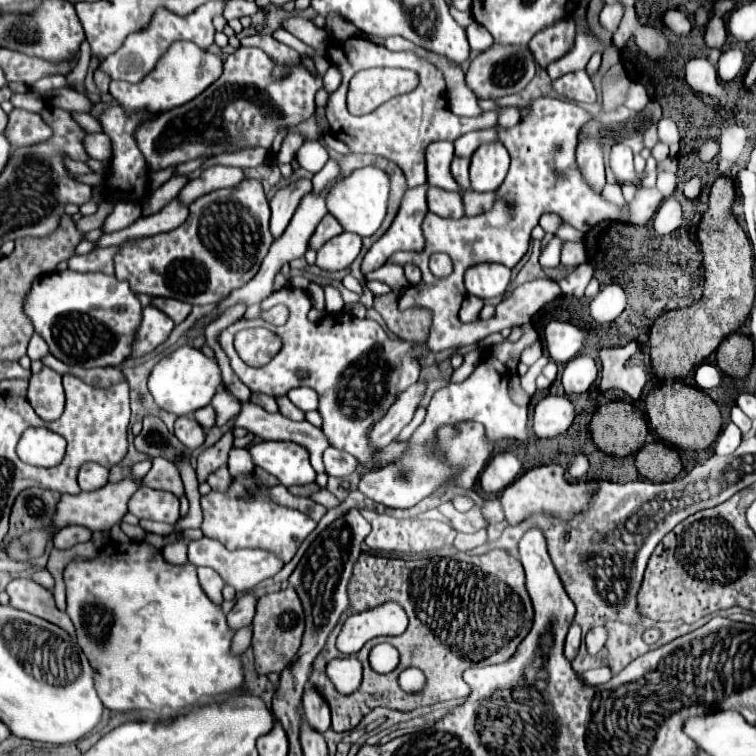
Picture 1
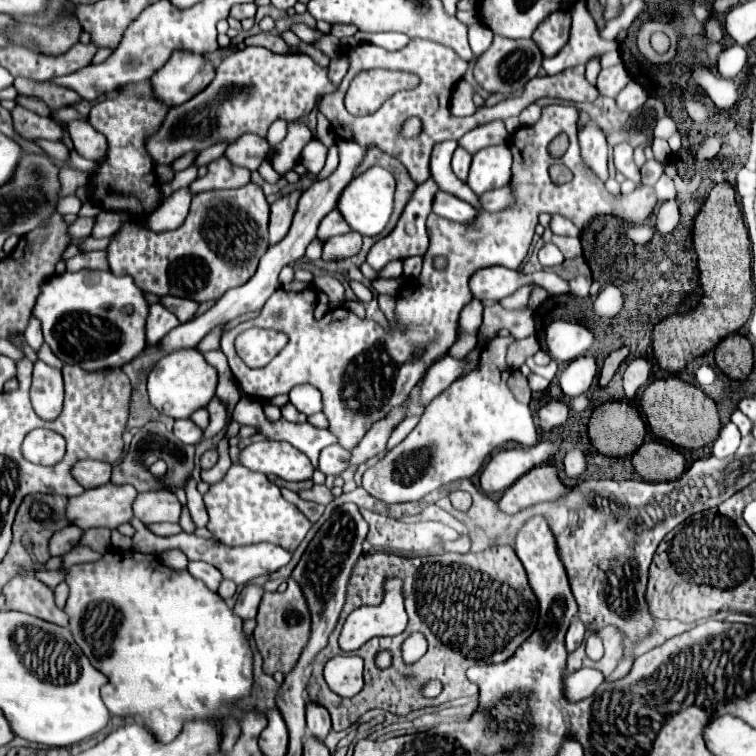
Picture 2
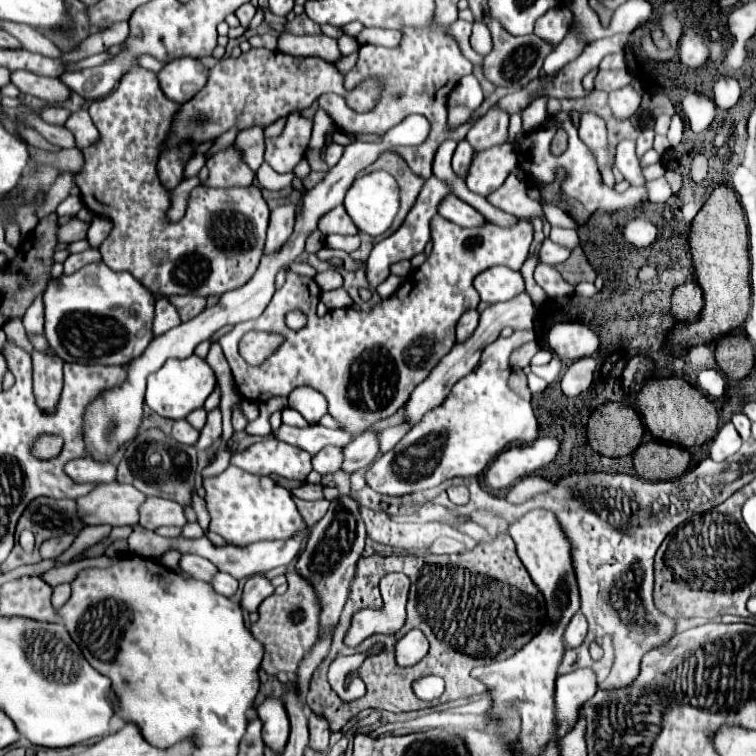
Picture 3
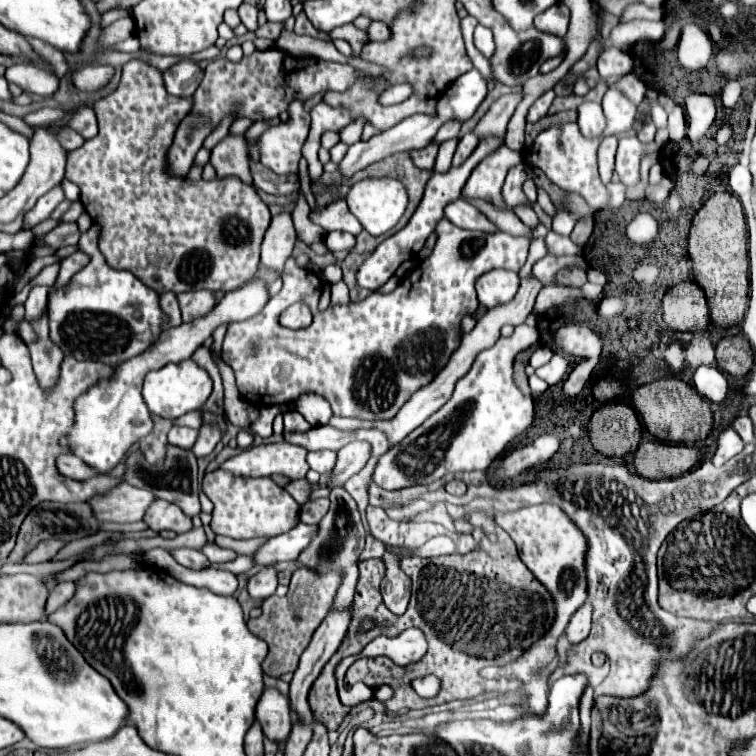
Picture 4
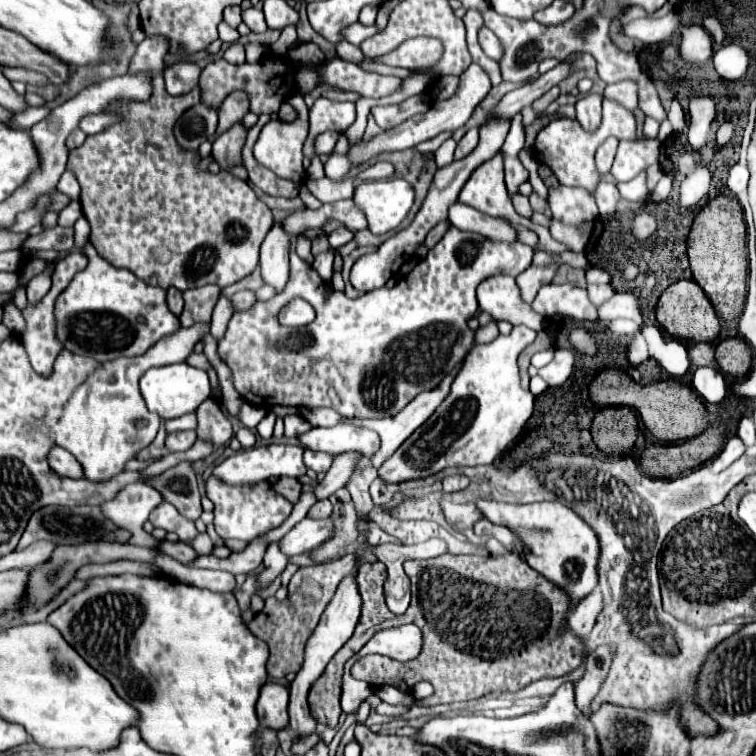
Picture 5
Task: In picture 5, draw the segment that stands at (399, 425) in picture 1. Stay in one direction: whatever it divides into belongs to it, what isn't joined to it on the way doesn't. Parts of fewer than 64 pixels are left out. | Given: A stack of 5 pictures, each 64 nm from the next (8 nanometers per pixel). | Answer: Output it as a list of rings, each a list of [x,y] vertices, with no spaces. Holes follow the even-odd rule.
[[[344,452],[344,454],[340,454],[334,460],[332,468],[328,470],[326,478],[314,486],[316,500],[330,498],[338,488],[342,488],[348,482],[354,466],[358,464],[358,458],[360,458],[360,454],[356,454],[356,452]]]

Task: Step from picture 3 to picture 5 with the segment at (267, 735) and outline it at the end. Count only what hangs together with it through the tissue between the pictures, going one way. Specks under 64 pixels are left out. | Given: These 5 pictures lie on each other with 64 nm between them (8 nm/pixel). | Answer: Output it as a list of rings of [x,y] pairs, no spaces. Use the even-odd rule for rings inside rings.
[[[266,682],[260,688],[256,712],[262,726],[270,726],[276,730],[288,726],[288,694],[288,688],[280,682]]]

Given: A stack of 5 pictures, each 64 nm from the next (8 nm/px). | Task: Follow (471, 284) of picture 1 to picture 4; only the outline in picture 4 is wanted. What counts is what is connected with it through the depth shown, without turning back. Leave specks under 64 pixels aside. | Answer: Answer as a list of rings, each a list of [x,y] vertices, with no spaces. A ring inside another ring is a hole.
[[[494,270],[478,278],[476,292],[482,306],[496,308],[500,304],[508,304],[518,292],[520,278],[516,272],[510,270]]]

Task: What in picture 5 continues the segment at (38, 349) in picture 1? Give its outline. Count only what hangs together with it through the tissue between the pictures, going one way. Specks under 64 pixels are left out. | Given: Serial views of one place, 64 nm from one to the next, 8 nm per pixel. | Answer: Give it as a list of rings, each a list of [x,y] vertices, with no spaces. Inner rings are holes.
[[[50,262],[40,274],[32,276],[28,286],[26,286],[26,292],[28,292],[28,302],[38,302],[52,286],[52,272],[54,272],[54,264]]]

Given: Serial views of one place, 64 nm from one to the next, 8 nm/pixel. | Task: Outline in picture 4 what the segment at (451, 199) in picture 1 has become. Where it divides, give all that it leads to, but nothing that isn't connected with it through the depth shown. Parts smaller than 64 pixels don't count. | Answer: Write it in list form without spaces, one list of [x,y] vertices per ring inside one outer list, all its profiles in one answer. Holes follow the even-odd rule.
[[[458,198],[454,202],[450,202],[446,208],[444,208],[444,214],[446,218],[456,224],[458,228],[464,228],[464,230],[480,230],[480,232],[500,232],[496,230],[496,224],[492,224],[476,206],[472,206],[470,202]]]

